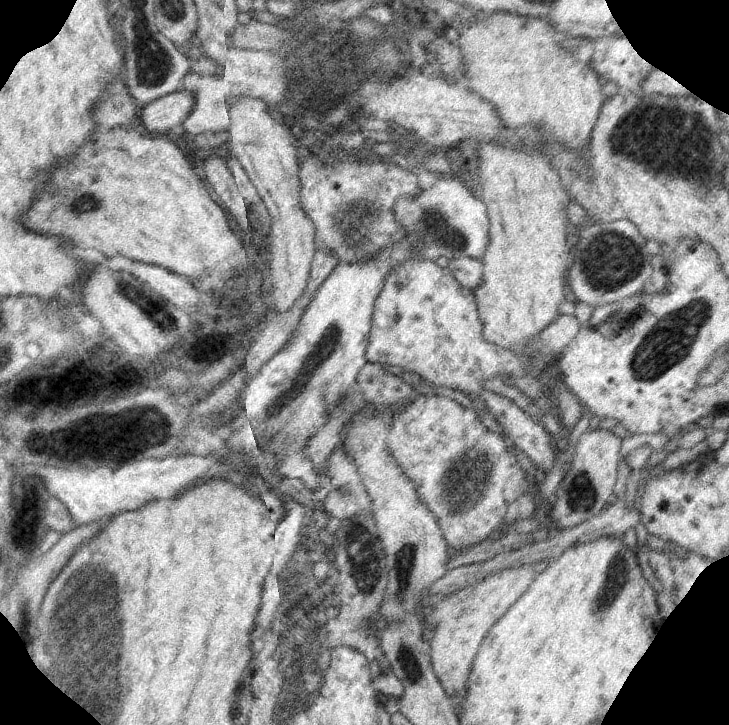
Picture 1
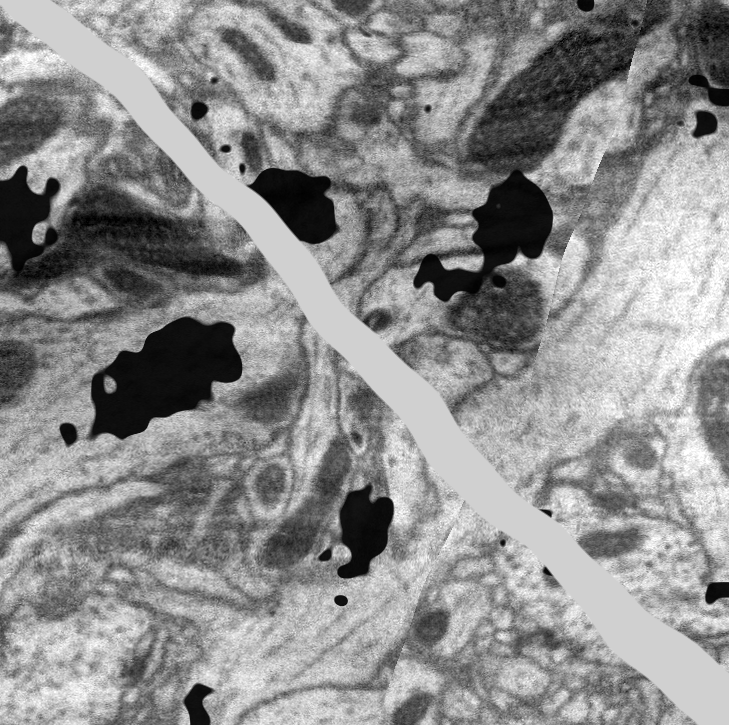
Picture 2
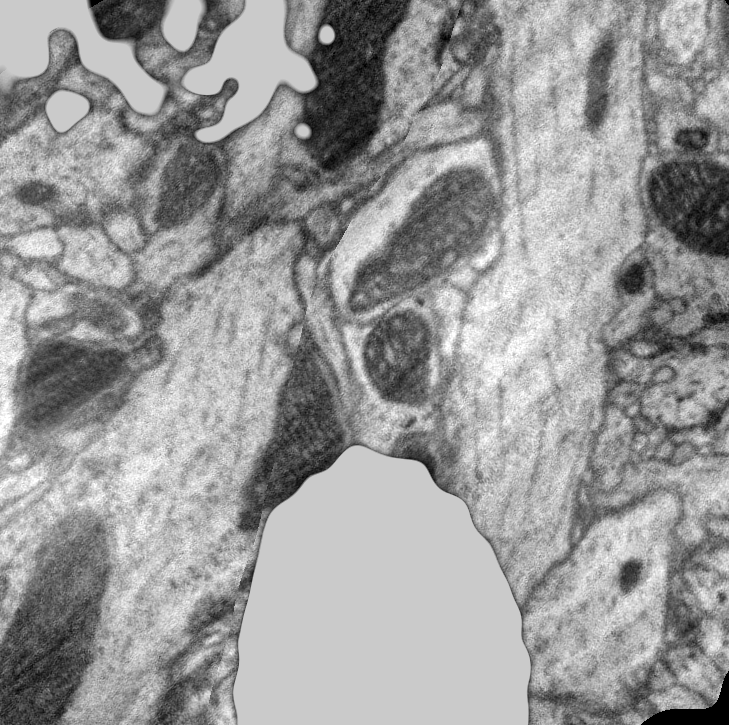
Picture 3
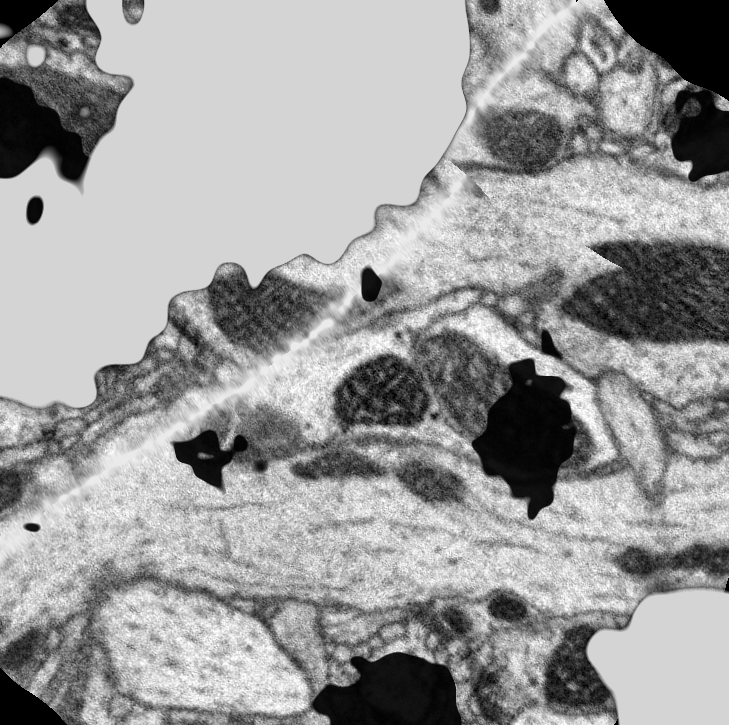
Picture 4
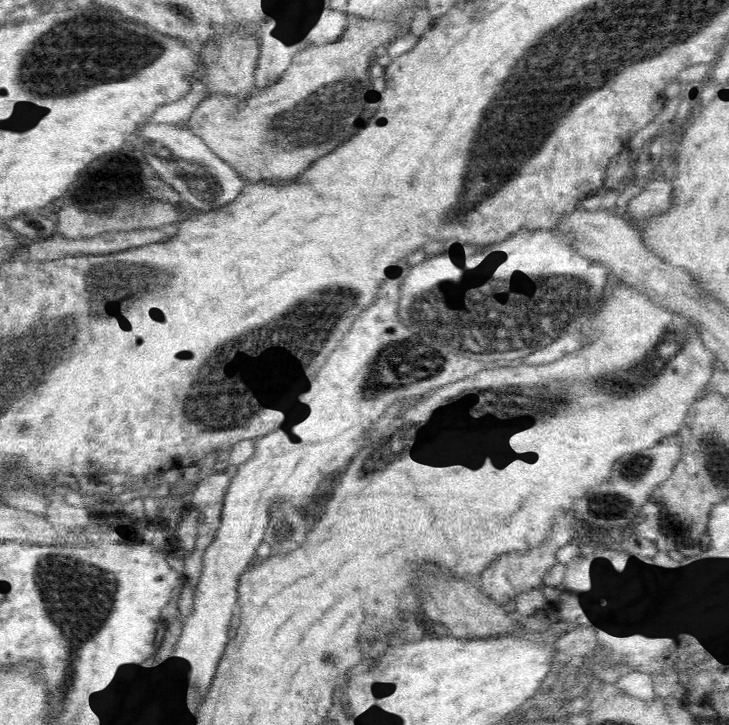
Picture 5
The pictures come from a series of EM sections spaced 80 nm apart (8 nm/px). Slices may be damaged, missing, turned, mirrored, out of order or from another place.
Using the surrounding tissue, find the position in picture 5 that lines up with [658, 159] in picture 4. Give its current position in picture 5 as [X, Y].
[450, 16]

